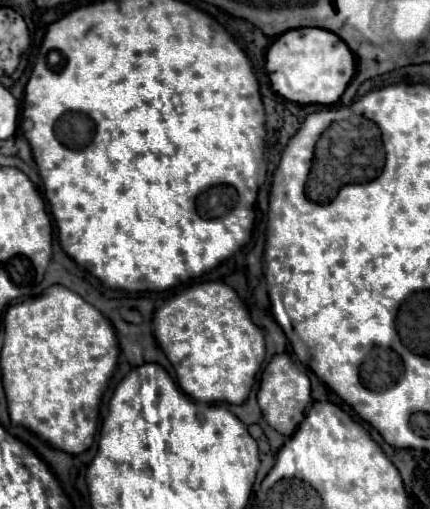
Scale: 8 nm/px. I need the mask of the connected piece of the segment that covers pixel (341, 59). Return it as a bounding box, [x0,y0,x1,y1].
[266,27,354,105]

